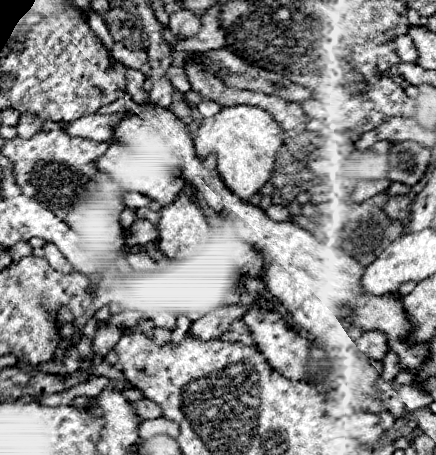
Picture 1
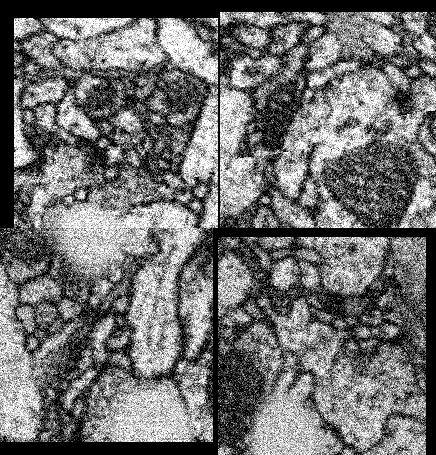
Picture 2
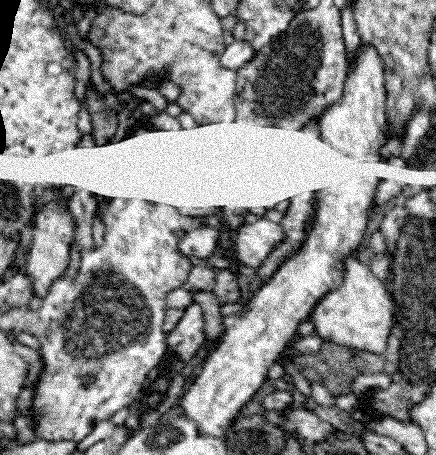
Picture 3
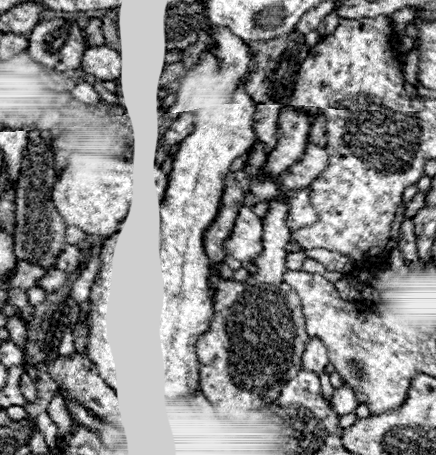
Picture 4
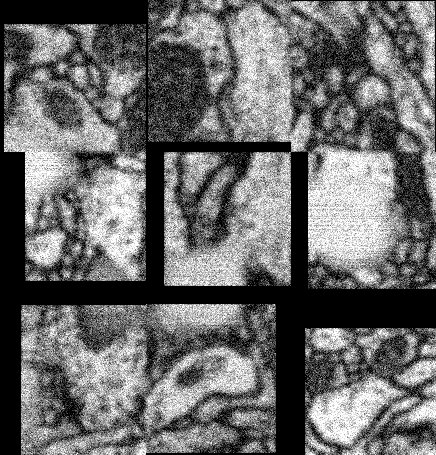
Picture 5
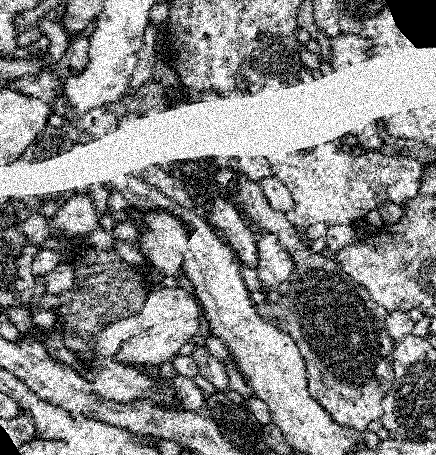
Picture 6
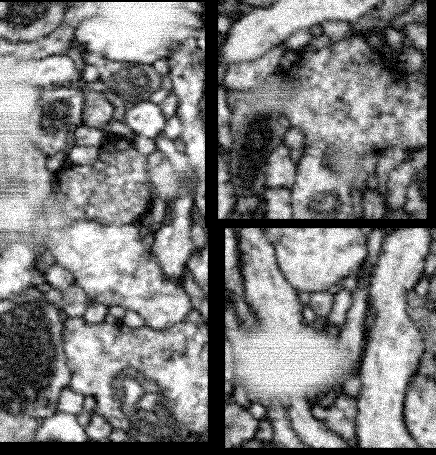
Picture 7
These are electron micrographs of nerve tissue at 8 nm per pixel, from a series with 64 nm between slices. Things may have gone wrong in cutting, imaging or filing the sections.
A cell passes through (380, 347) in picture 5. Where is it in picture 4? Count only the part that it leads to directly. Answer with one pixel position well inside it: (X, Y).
(60, 46)

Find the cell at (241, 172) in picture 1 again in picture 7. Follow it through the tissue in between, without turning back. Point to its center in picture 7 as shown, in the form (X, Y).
(320, 252)

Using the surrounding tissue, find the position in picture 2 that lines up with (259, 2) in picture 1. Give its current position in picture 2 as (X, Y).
(3, 262)

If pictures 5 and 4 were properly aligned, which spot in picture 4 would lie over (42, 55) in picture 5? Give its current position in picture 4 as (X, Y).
(372, 428)

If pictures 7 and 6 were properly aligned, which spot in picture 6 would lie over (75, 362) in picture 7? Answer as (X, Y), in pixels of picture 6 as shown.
(380, 295)

